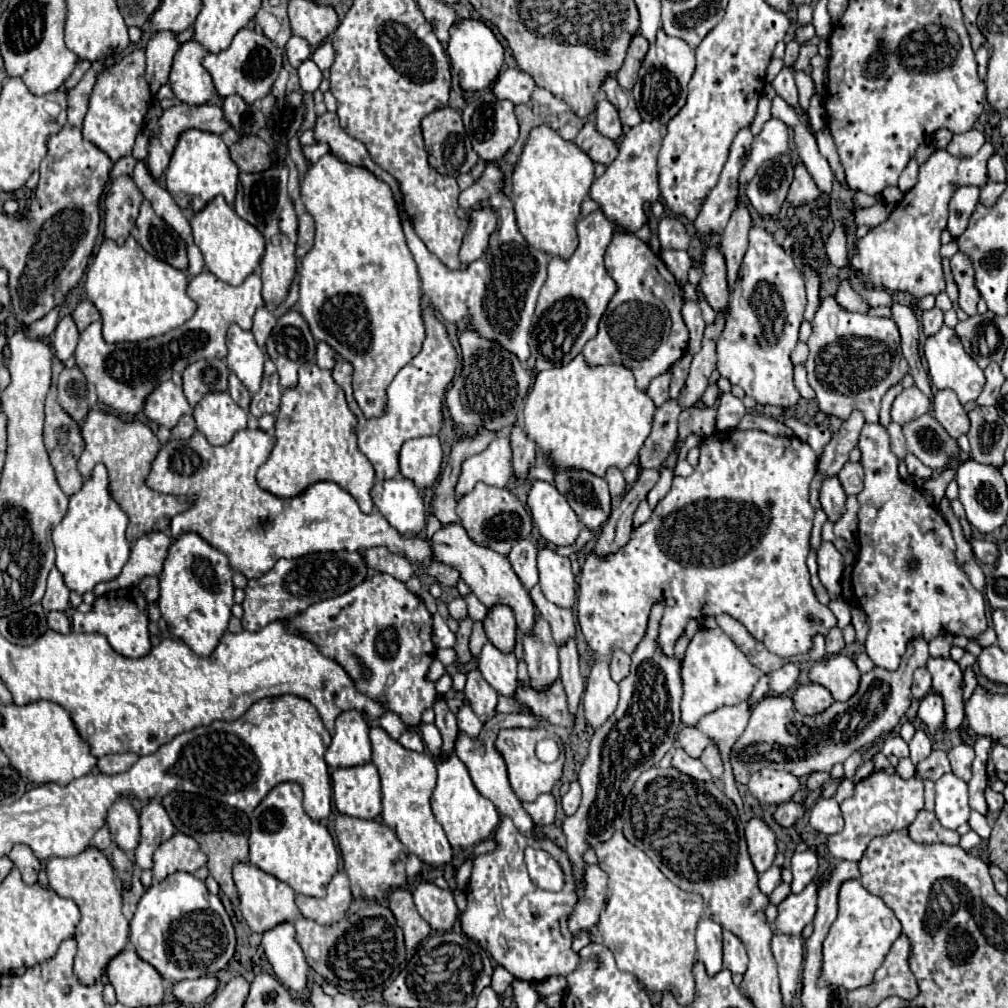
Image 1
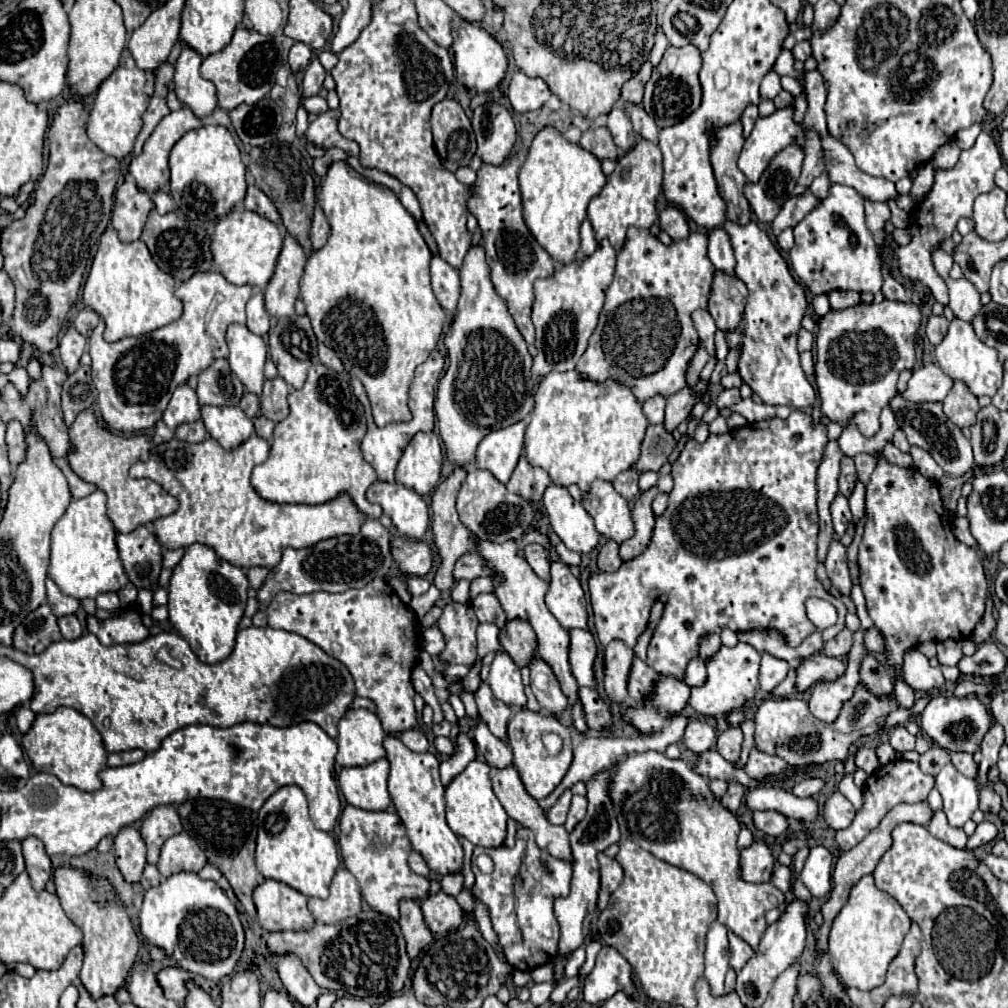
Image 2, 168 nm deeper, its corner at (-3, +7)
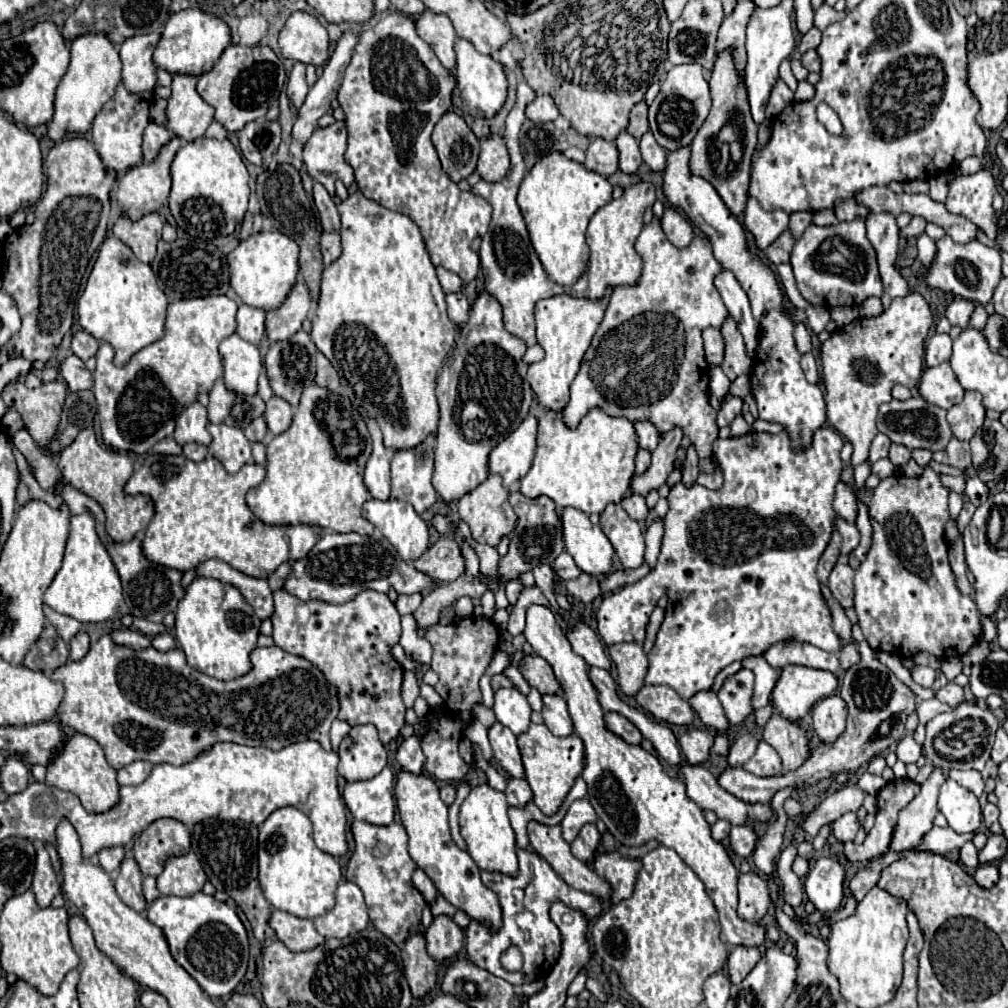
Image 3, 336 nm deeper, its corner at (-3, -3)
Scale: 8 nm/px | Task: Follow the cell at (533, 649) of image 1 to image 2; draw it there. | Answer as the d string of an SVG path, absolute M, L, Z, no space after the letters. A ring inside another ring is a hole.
M534 657L528 667L530 667L530 687L540 707L544 709L542 713L556 715L564 711L568 705L568 697L564 695L554 671L550 671L550 665L544 659Z

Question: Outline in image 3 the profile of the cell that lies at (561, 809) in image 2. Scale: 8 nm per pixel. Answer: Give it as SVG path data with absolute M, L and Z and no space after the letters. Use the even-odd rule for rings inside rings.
M578 799L570 805L564 821L562 821L562 835L566 837L568 843L572 843L576 839L576 835L580 833L582 825L586 823L596 823L598 815L594 811L594 807L590 805L588 799Z

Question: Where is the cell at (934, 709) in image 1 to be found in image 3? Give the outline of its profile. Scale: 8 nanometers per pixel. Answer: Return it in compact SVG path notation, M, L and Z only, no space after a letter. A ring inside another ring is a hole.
M962 703L958 709L950 711L950 713L942 713L942 715L936 715L932 721L928 721L926 725L926 741L922 745L922 751L924 751L924 757L928 761L932 761L934 765L940 765L946 773L950 769L982 769L986 759L990 757L990 749L992 749L992 743L994 743L994 733L996 729L1000 727L1000 721L992 715L992 711L988 709L980 709L978 705L970 705L970 703ZM946 733L948 737L954 737L954 739L960 739L962 745L966 747L972 747L972 755L968 755L966 759L962 761L952 761L952 759L946 759L944 755L940 755L936 749L934 749L934 739L938 735Z

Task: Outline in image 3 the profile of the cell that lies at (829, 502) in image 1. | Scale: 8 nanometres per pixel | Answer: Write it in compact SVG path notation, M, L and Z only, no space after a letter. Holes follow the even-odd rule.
M842 519L836 521L836 527L838 527L840 537L842 537L842 555L848 555L860 543L860 533L858 533L856 525L850 525L848 521L842 521Z

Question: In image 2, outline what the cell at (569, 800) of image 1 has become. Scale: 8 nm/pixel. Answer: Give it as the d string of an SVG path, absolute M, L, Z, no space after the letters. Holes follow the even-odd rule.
M574 795L572 797L572 805L570 805L570 811L568 811L568 819L564 823L566 831L572 831L574 825L586 815L586 797L582 795Z

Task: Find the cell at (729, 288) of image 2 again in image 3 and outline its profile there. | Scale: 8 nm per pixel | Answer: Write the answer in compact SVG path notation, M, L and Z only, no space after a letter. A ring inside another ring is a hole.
M730 317L726 319L726 325L722 325L722 335L726 343L726 353L722 361L722 371L728 375L730 381L734 381L738 375L748 375L752 371L752 359L746 355L746 347L742 345L742 335L738 329L734 329L734 321Z

